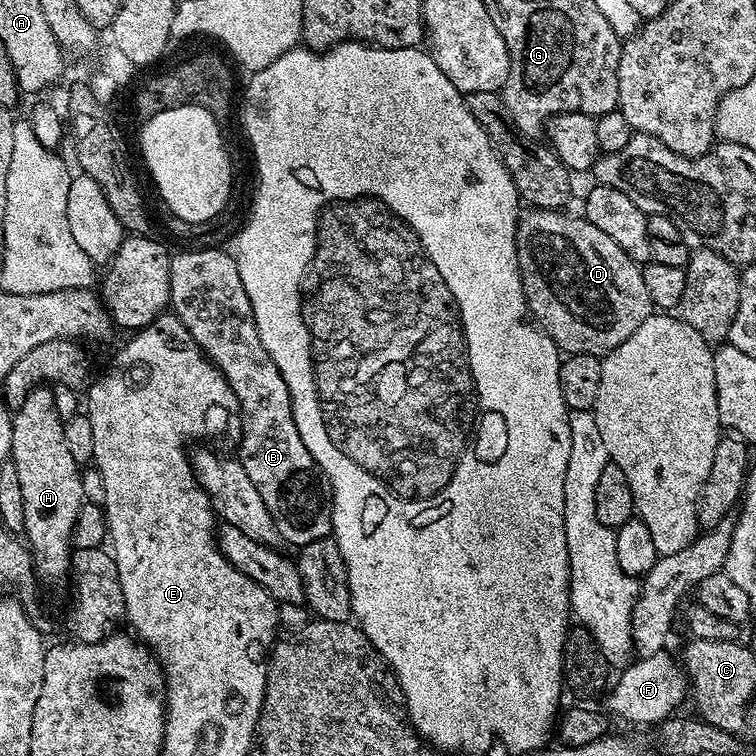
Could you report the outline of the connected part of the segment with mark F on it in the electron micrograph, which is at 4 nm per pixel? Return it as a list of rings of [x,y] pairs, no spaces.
[[[667,651],[655,652],[653,656],[642,656],[633,659],[631,663],[623,669],[624,672],[611,685],[608,696],[607,711],[613,717],[625,720],[628,724],[652,724],[659,725],[660,721],[667,720],[669,716],[677,711],[676,708],[683,700],[686,700],[686,693],[690,685],[686,679],[686,673],[672,656],[668,656]]]

